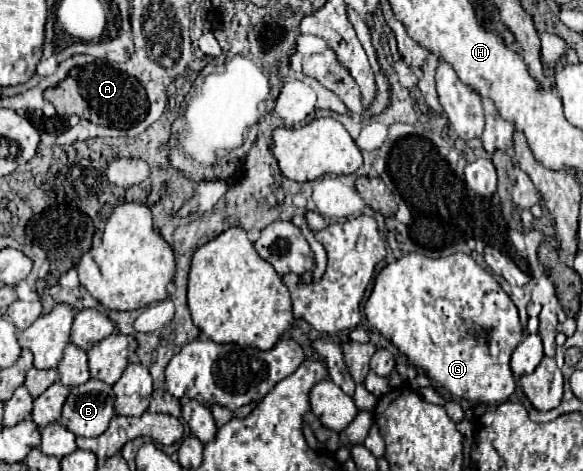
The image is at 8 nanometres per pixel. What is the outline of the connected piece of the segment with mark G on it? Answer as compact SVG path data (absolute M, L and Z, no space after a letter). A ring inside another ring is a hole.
M406 252L400 260L386 264L378 272L364 310L370 326L382 332L410 364L422 368L432 382L442 384L452 396L470 402L498 404L508 400L514 392L516 380L510 370L510 356L524 338L518 308L472 256L456 252L446 258L428 258L418 252Z

